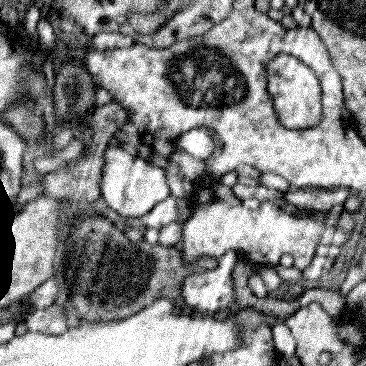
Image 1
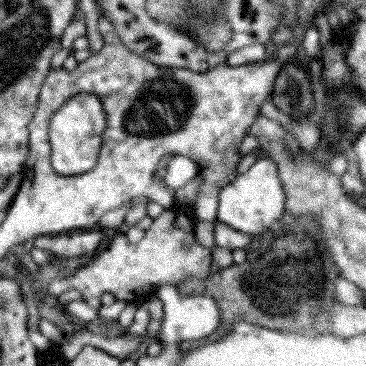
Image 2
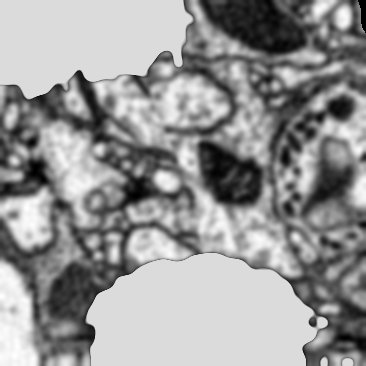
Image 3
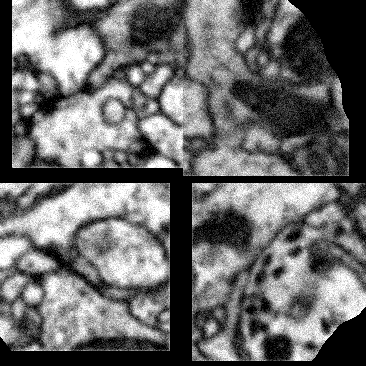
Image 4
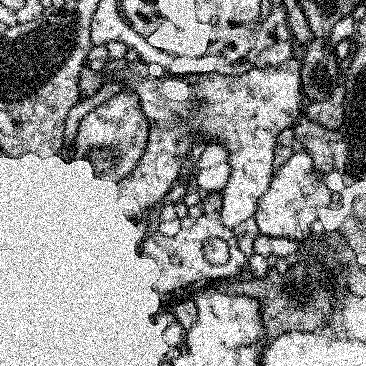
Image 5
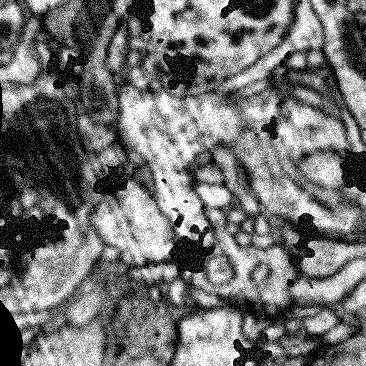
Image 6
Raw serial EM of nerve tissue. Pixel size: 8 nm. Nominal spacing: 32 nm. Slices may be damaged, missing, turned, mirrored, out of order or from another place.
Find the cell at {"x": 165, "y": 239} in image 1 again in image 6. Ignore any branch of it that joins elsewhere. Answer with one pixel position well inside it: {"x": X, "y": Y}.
{"x": 177, "y": 294}

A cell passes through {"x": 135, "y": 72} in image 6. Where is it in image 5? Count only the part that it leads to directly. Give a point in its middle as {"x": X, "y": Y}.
{"x": 276, "y": 54}

